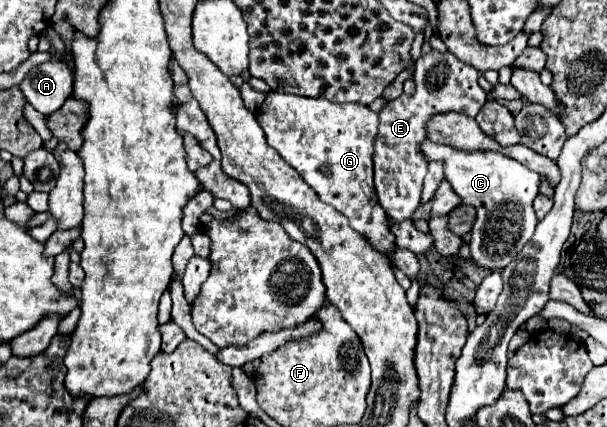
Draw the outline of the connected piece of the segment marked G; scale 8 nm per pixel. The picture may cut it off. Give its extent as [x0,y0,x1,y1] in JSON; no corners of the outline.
[256,92,394,256]

